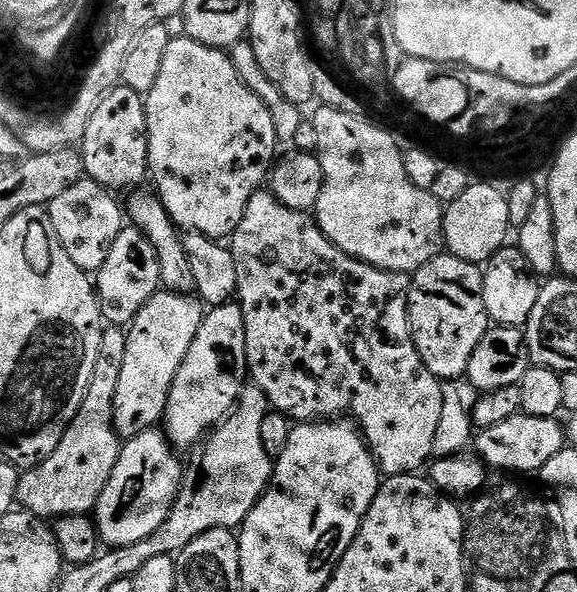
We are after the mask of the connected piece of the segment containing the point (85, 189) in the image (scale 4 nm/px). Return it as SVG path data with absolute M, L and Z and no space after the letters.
M84 177L69 185L65 193L53 197L53 201L47 204L47 216L53 221L53 233L57 233L61 249L69 253L77 269L88 273L99 271L101 265L105 265L105 257L109 257L113 241L117 241L117 237L123 232L125 211L120 201L118 203L114 198L118 199L108 188Z

